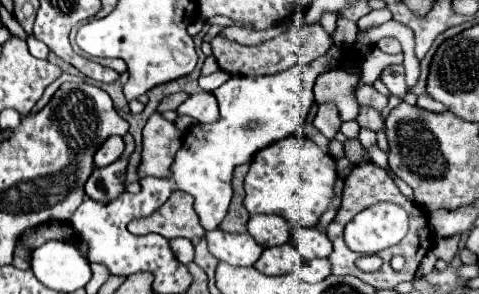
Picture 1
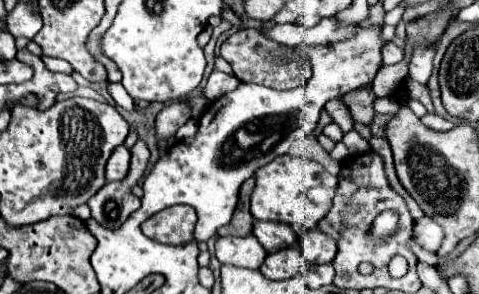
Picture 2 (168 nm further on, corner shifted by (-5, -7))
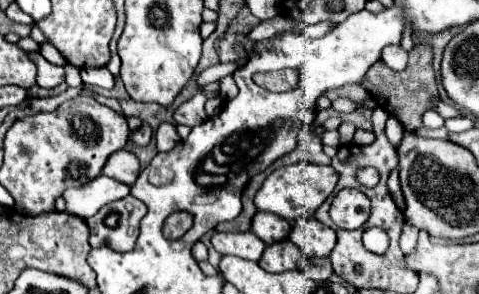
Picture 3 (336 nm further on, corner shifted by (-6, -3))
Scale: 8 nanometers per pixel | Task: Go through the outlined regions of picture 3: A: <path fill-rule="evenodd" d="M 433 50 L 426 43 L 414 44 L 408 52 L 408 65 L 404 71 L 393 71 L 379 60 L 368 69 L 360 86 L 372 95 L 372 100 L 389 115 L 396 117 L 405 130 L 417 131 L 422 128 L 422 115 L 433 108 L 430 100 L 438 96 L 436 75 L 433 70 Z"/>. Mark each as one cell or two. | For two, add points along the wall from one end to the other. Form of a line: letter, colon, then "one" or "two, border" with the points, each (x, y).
A: one

